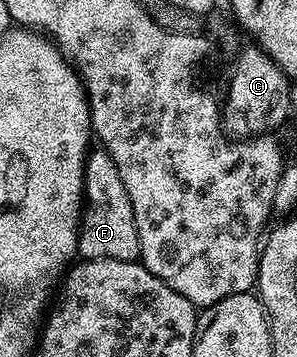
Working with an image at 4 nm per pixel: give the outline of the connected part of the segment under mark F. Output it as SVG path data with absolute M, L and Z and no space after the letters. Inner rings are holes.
M103 150L89 151L88 158L84 162L84 202L80 214L80 237L76 246L79 255L85 260L136 260L140 255L138 230L134 222L130 194L126 194L122 174L118 174L114 158L110 158L110 154Z

